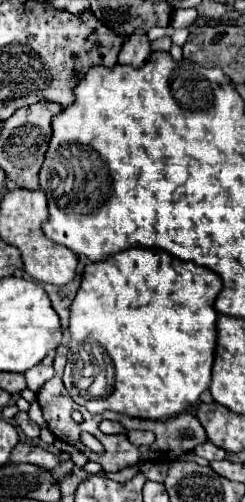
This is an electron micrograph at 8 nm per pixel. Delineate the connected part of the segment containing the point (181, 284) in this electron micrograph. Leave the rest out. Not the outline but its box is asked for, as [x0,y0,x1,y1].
[64,248,222,420]

